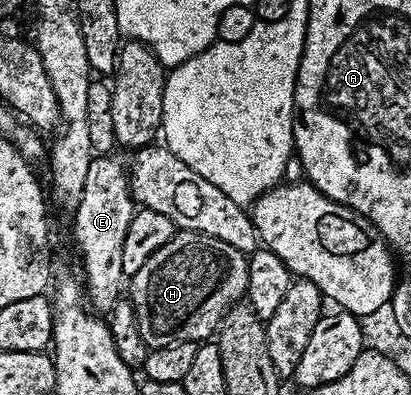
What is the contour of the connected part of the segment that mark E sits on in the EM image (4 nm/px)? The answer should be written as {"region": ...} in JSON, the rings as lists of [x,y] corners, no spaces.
{"region":[[[99,154],[92,159],[81,202],[73,210],[75,248],[83,259],[81,280],[85,285],[85,296],[90,307],[99,314],[110,313],[111,308],[121,299],[119,283],[125,280],[121,266],[121,246],[125,246],[129,222],[137,211],[137,205],[131,198],[128,165],[123,165],[117,157],[115,154]]]}

